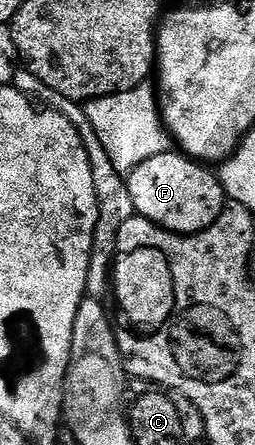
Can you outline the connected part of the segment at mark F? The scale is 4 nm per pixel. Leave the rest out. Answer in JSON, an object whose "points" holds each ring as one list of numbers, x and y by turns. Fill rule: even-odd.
{"points":[[168,151,145,159,136,169,126,174,129,195,133,195,136,214,149,219,171,233,200,233,215,222,225,204,223,185,206,164,179,151]]}

